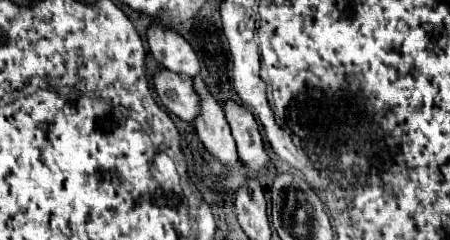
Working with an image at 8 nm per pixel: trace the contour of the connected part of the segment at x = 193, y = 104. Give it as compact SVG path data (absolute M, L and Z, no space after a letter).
M164 69L154 77L154 89L162 105L182 121L194 123L200 115L202 97L194 89L192 79L186 79L184 75L174 75Z

